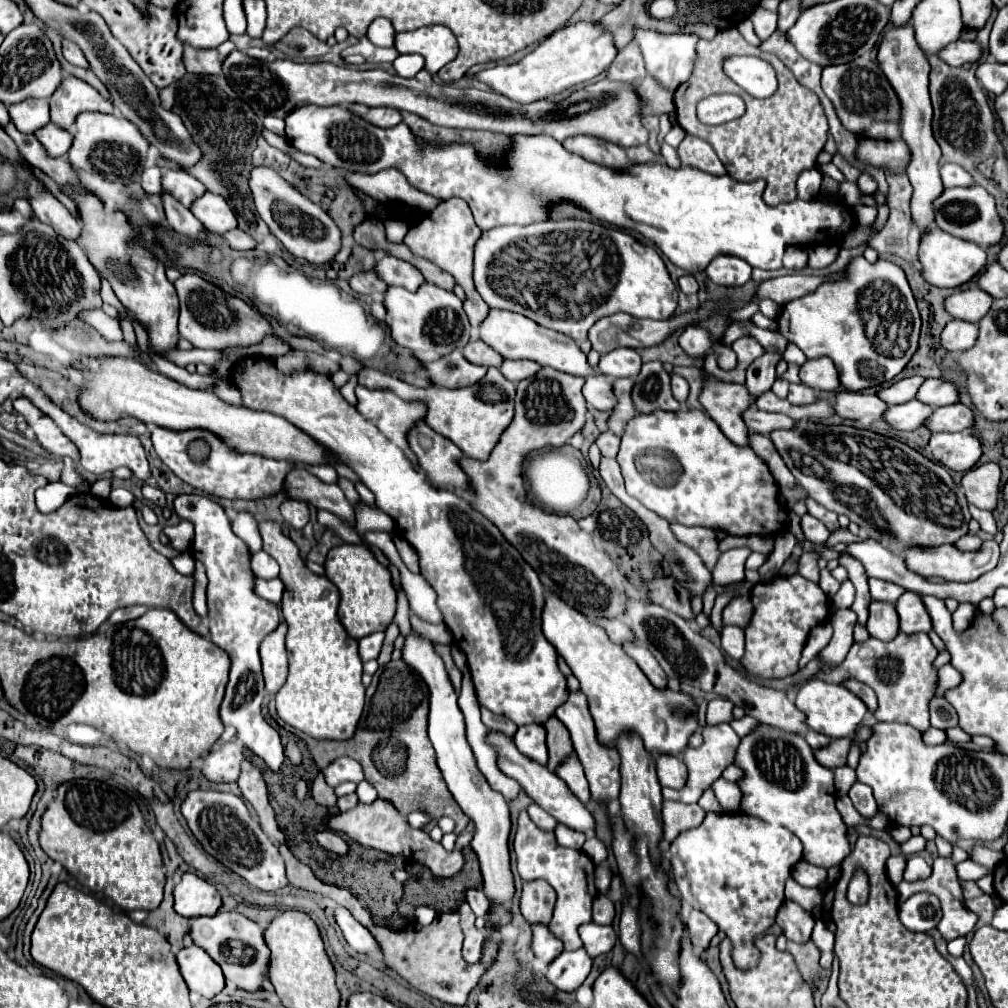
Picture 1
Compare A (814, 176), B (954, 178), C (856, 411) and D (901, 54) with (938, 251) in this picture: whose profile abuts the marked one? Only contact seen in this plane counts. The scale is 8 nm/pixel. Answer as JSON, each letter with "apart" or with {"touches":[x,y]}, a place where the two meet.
{"A":"apart","B":"apart","C":"apart","D":{"touches":[927,229]}}

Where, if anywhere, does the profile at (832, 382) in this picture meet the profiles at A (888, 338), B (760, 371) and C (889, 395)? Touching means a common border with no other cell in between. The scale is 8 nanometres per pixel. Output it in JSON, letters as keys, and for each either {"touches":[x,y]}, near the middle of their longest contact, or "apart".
{"A":{"touches":[832,362]},"B":"apart","C":"apart"}

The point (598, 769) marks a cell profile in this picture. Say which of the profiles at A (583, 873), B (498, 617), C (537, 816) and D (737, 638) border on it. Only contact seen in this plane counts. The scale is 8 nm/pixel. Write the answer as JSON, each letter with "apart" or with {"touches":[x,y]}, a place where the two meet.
{"A":"apart","B":{"touches":[562,703]},"C":"apart","D":"apart"}

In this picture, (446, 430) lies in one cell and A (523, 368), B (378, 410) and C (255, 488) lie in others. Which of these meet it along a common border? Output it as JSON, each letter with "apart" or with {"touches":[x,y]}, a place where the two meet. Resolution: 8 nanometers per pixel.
{"A":{"touches":[506,377]},"B":{"touches":[397,395]},"C":"apart"}

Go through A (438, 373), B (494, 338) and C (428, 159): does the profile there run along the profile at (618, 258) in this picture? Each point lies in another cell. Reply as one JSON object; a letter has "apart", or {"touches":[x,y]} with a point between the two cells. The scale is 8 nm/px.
{"A":"apart","B":{"touches":[537,323]},"C":{"touches":[516,224]}}

